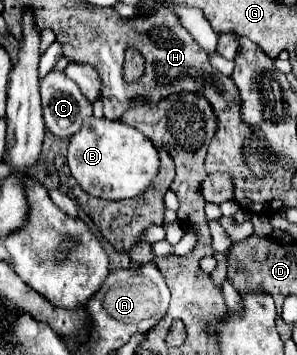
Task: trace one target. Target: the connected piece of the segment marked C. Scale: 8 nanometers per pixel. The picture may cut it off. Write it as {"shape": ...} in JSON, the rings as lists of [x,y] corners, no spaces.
{"shape":[[[51,70],[41,80],[41,102],[43,102],[45,126],[59,138],[71,138],[81,128],[83,120],[91,116],[91,104],[83,98],[77,84],[71,82],[63,72],[57,72],[57,70]]]}

